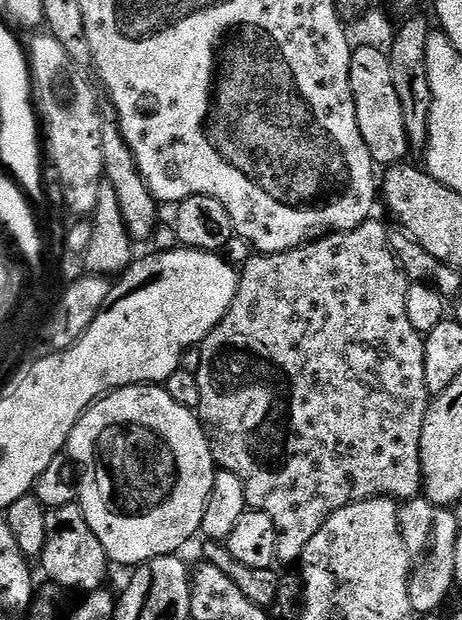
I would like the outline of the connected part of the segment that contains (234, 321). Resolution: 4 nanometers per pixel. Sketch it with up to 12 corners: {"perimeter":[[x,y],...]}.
{"perimeter":[[389,226],[252,255],[198,416],[295,566],[422,493]]}

